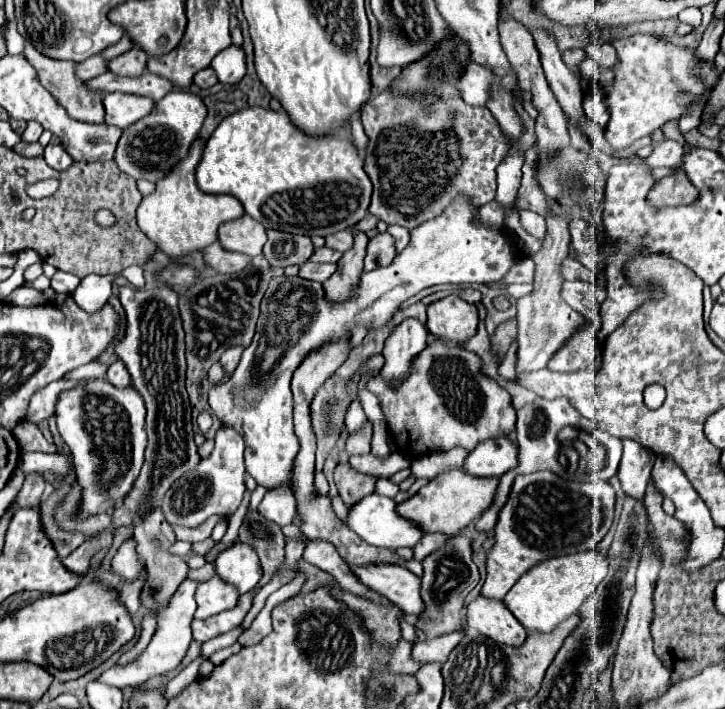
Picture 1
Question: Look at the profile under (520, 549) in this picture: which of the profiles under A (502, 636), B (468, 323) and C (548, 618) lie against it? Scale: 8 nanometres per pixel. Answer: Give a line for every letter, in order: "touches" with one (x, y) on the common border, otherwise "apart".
A: touches (490, 598)
B: apart
C: touches (540, 562)

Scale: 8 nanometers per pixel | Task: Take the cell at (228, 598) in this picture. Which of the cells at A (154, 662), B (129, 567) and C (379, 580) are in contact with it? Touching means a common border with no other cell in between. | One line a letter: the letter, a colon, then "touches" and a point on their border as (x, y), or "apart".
A: touches (195, 600)
B: apart
C: apart

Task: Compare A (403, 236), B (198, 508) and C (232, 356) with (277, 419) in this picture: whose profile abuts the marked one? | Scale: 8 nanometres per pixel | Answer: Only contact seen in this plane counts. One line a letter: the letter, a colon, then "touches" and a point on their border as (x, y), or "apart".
A: touches (407, 243)
B: touches (244, 444)
C: touches (238, 362)

